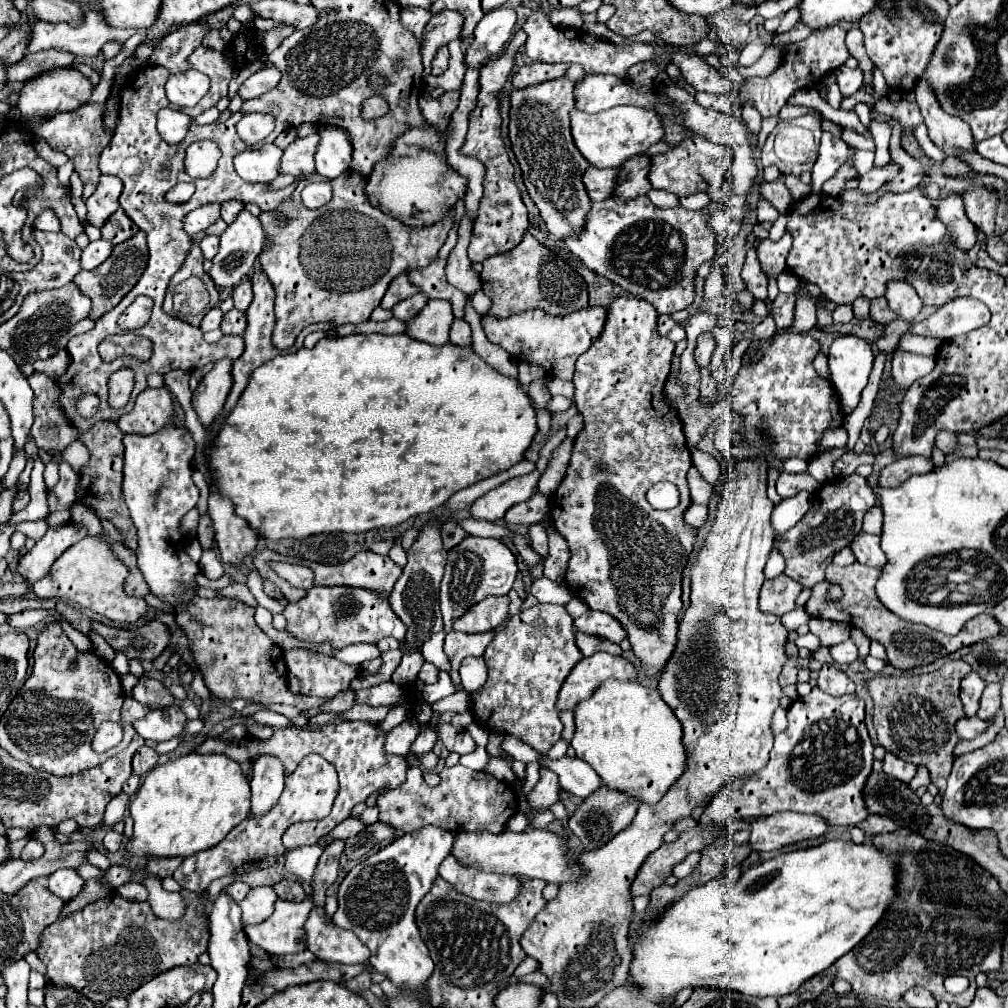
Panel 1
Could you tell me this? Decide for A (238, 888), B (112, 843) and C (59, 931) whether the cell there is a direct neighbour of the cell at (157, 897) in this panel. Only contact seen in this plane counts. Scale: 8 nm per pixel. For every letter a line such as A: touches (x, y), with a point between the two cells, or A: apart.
A: apart
B: apart
C: touches (167, 918)

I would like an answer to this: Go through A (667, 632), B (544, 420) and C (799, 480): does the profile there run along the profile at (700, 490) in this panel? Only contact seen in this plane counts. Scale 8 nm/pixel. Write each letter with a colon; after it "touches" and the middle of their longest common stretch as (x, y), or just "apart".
A: touches (687, 484)
B: apart
C: apart

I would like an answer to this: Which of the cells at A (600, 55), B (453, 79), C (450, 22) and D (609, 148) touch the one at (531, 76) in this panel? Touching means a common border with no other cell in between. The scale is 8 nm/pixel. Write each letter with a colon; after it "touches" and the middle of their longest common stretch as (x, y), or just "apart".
A: touches (550, 63)
B: apart
C: apart
D: apart

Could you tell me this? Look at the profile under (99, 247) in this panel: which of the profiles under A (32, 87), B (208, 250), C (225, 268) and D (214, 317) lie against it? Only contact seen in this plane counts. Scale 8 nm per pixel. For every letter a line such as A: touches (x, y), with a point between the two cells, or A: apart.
A: apart
B: apart
C: apart
D: apart

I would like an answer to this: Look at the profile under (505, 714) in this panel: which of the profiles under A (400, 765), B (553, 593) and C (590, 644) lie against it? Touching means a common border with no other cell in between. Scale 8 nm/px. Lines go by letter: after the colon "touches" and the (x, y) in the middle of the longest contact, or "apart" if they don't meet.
A: apart
B: touches (552, 604)
C: touches (577, 646)

